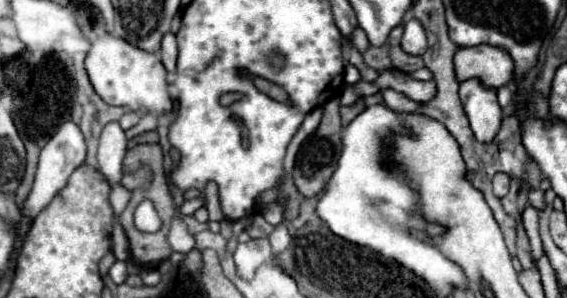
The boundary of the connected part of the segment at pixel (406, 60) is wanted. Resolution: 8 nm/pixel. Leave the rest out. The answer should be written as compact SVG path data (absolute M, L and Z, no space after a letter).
M396 27L390 33L390 41L388 41L390 43L390 57L392 57L394 67L400 69L400 71L406 71L406 73L422 69L422 59L420 57L412 57L412 55L404 53L400 47L394 47L394 33L402 33L402 27Z

